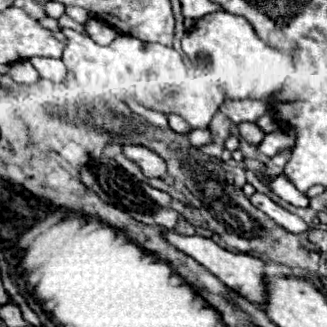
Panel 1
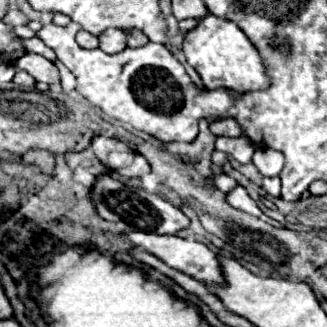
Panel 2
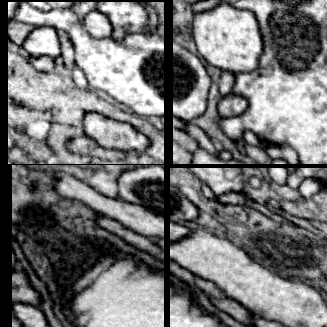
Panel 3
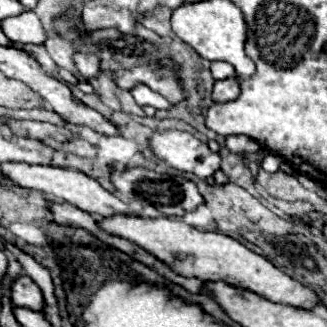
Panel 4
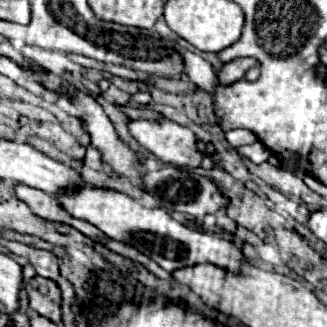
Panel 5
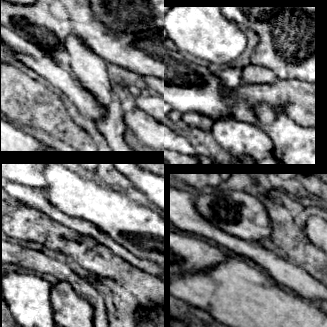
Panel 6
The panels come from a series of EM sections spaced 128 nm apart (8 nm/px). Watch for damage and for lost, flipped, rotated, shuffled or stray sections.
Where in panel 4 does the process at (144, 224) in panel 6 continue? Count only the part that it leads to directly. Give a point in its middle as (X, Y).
(208, 256)

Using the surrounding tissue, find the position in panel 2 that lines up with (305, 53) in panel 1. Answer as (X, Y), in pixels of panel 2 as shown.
(309, 59)

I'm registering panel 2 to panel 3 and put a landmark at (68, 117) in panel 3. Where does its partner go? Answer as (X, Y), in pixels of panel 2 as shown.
(58, 134)

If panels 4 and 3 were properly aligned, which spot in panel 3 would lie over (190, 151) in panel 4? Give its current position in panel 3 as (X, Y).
(199, 151)

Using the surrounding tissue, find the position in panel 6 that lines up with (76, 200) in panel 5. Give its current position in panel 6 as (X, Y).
(96, 212)

